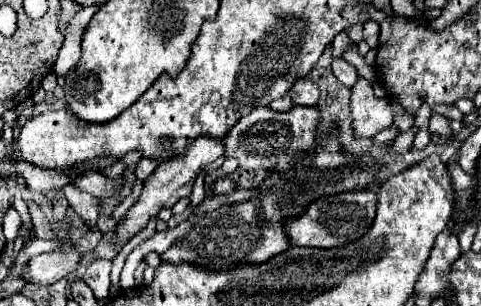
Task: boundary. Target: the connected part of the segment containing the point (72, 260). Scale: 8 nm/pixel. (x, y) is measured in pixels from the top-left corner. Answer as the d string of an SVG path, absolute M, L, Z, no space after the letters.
M70 249L68 253L66 251L42 253L28 261L28 265L26 265L28 273L24 279L30 285L48 287L48 285L56 283L58 279L66 277L68 273L72 273L78 263L80 263L80 253L76 253L74 249Z

